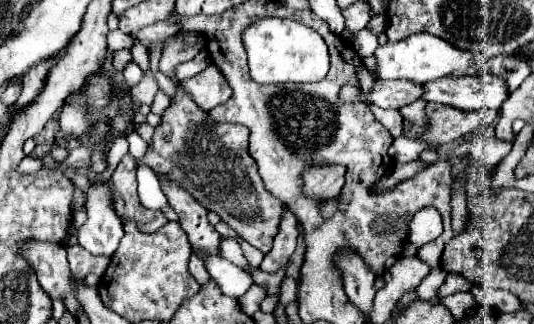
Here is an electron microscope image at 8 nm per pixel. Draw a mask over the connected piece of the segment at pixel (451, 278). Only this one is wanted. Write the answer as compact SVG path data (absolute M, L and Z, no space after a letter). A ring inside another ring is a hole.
M448 274L446 280L444 280L444 286L438 288L438 298L444 298L444 296L450 296L450 294L456 294L456 292L468 292L470 290L470 282L464 280L462 276L454 276L454 274Z

